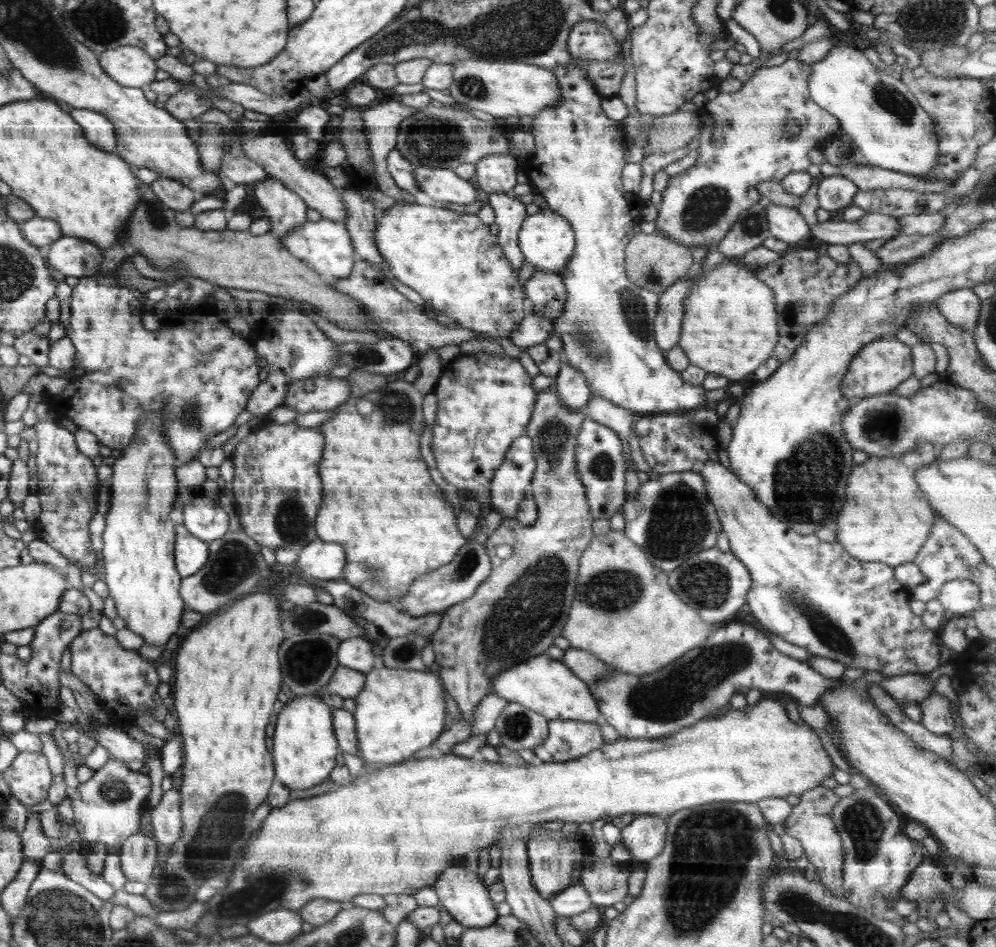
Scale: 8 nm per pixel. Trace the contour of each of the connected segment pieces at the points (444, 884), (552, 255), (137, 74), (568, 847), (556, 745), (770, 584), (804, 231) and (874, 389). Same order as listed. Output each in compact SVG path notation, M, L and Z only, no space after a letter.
M465 861L450 866L443 870L438 881L432 886L436 890L439 905L444 906L452 915L454 921L465 928L486 928L498 920L496 904L489 898L489 893L478 874L464 866Z
M542 210L526 217L518 233L519 245L528 264L536 270L559 273L572 258L576 238L570 222L553 210Z
M120 46L97 55L97 58L105 74L122 86L141 88L154 82L157 64L141 47Z
M532 825L530 839L526 844L532 886L541 895L541 898L550 901L562 890L579 883L582 868L584 868L584 854L574 852L576 842L566 838L560 830L550 832L542 829L540 825Z
M548 720L548 736L534 752L539 762L568 762L604 745L601 722Z
M709 459L706 460L706 462L700 462L696 464L694 469L696 469L696 471L702 475L702 479L704 479L704 487L706 487L709 501L716 507L716 514L722 523L722 530L727 535L734 557L742 561L750 571L752 584L746 597L745 610L750 611L750 614L762 624L763 629L780 636L780 638L783 638L786 642L806 648L810 655L823 656L824 658L830 658L830 660L836 660L836 662L844 661L847 664L846 668L864 668L866 671L878 672L878 674L884 676L884 679L906 674L926 675L932 672L932 670L936 670L938 666L941 666L940 633L935 629L926 628L926 625L922 622L921 616L912 613L909 605L910 588L894 578L894 568L892 566L887 566L882 562L861 562L850 556L850 554L842 548L842 545L836 541L822 541L815 533L807 535L796 533L796 531L790 529L785 522L780 522L778 518L774 517L770 509L765 507L756 498L754 489L748 487L746 483L742 483L736 475L732 474L732 471L729 471L718 460L714 461Z
M768 202L764 212L769 232L774 238L792 244L801 242L810 235L810 227L796 208Z
M893 337L874 340L863 346L858 354L854 355L844 378L841 391L846 399L860 401L863 398L890 393L900 383L913 376L913 358L911 347Z

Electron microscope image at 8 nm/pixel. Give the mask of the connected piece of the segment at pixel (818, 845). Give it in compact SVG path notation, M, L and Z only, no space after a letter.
M820 785L799 797L800 802L793 806L790 816L782 824L784 832L800 840L809 862L816 867L817 880L831 894L841 895L844 880L844 850L831 816L834 805L840 801L840 796Z

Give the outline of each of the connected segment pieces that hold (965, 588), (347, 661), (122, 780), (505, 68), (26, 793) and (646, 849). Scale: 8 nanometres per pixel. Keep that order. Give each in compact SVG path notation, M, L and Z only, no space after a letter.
M948 580L938 592L937 599L955 616L967 616L980 604L980 589L971 580Z
M365 636L354 637L340 642L337 650L340 665L367 673L374 668L374 654L371 641Z
M110 758L88 782L68 792L74 811L74 828L86 842L100 842L108 853L120 854L124 841L138 832L140 806L150 792L150 778L146 774L132 772L123 761Z
M464 59L462 61L454 61L451 64L454 68L452 72L452 85L450 85L450 96L460 102L466 104L469 108L482 110L492 114L494 117L508 117L510 115L531 116L533 117L542 109L546 109L548 105L552 105L554 101L558 101L560 97L560 86L554 77L552 69L544 69L540 66L532 66L520 61L496 61L488 62L484 60Z
M20 752L2 776L13 794L26 806L46 800L53 785L52 768L41 752Z
M638 815L621 830L625 847L634 861L649 861L662 852L668 831L664 815Z

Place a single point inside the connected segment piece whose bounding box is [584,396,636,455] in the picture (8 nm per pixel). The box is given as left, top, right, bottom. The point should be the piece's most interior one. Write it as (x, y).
(615, 417)

